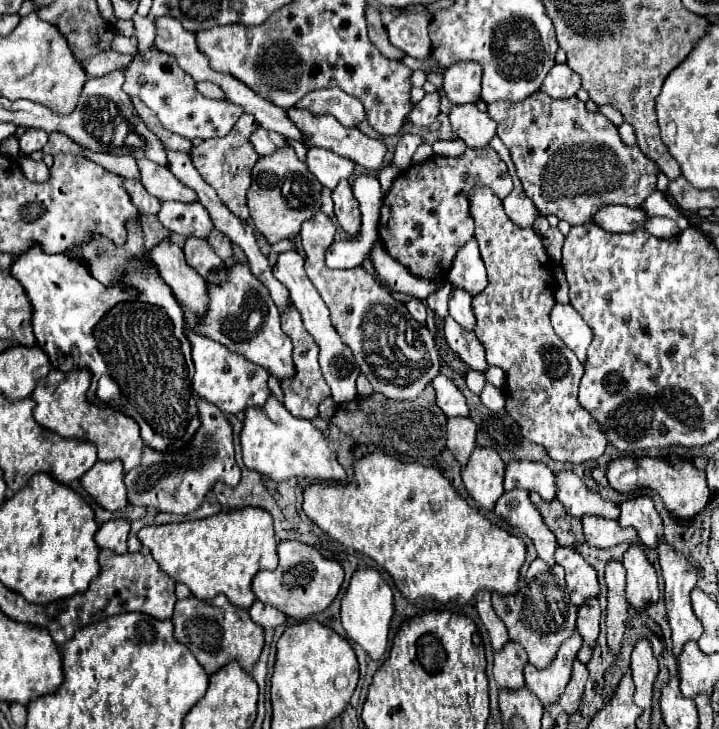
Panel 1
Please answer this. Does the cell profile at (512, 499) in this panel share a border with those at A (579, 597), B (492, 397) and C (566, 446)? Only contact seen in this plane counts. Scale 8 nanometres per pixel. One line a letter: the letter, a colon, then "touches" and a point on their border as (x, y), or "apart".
A: touches (553, 555)
B: apart
C: apart

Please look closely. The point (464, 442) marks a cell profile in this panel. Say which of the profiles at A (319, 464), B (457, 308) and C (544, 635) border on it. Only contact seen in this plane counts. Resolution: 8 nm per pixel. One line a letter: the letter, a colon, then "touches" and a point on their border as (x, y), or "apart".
A: apart
B: apart
C: apart

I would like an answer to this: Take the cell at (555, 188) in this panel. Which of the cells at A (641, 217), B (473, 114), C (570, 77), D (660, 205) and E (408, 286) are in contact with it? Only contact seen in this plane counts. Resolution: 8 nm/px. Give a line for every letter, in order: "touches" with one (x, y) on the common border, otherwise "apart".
A: touches (613, 205)
B: touches (494, 121)
C: touches (554, 98)
D: touches (648, 197)
E: apart

